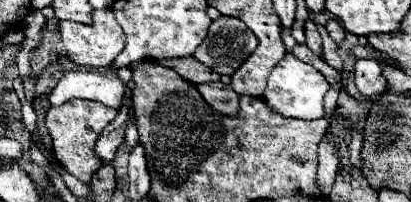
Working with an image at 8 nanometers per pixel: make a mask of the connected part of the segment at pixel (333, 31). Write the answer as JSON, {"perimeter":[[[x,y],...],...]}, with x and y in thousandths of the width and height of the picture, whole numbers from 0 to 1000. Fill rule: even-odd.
{"perimeter":[[[805,89],[805,99],[796,109],[796,158],[800,158],[805,198],[810,198],[820,228],[839,198],[839,149],[835,149],[835,129],[830,129],[815,89]]]}

